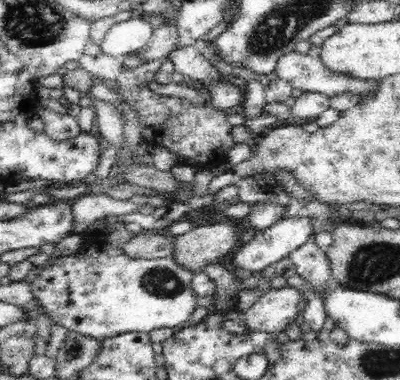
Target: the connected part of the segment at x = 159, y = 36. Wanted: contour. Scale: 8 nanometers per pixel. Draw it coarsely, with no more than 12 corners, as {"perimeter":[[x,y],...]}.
{"perimeter":[[166,21],[131,55],[141,64],[160,63],[175,49],[179,29]]}

